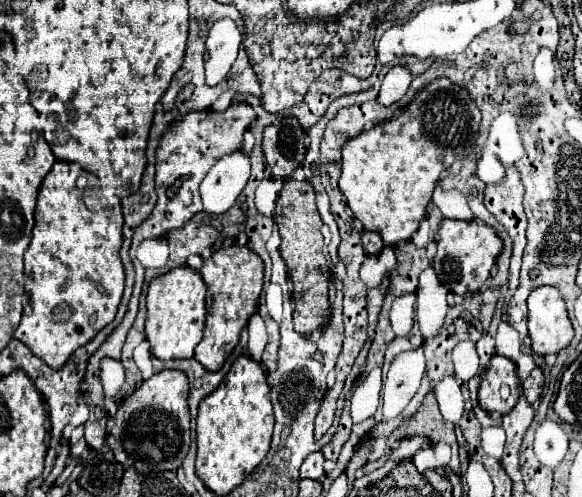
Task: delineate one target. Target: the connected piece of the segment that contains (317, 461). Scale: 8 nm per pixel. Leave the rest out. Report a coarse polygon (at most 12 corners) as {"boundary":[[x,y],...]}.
{"boundary":[[321,451],[311,453],[301,465],[301,479],[325,477]]}

